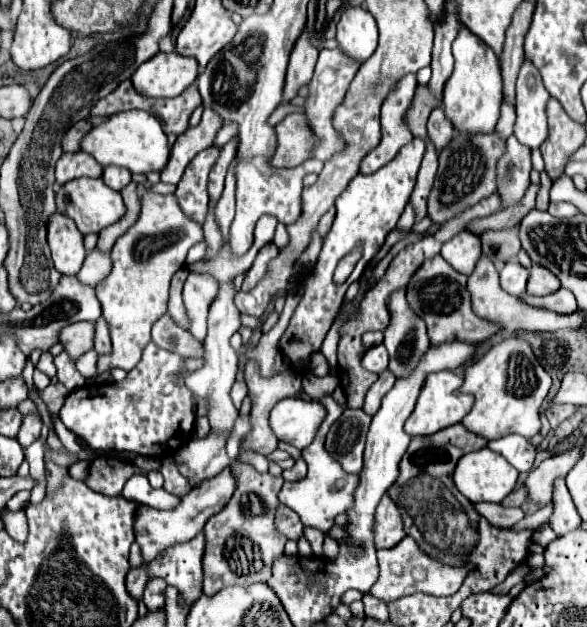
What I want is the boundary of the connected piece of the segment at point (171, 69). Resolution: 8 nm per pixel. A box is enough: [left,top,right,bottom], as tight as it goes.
[132,53,198,97]

